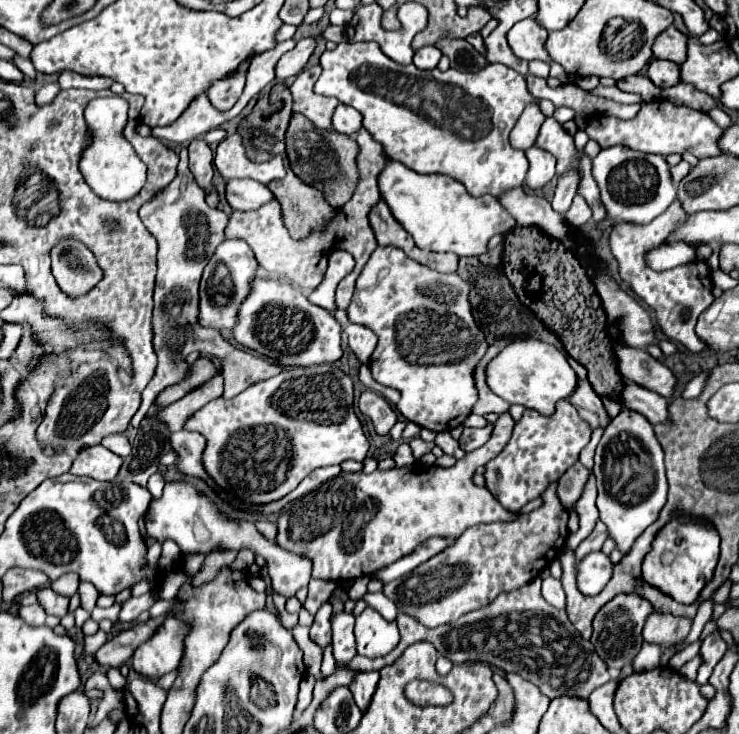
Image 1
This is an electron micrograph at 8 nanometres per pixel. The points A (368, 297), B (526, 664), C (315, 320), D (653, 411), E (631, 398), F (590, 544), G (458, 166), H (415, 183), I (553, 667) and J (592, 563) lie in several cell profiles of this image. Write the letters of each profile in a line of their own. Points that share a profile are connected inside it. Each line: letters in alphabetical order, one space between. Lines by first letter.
A
B I
C
D E
F
G
H
J

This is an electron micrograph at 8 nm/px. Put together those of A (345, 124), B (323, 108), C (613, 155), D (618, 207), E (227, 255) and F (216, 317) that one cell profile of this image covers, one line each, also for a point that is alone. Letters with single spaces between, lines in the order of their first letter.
A
B
C D
E F

